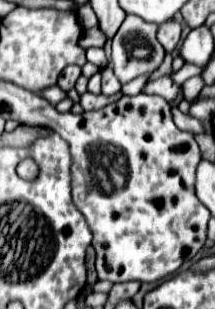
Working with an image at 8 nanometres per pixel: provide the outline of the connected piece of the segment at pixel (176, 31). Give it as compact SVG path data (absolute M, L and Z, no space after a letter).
M167 21L165 25L159 25L159 43L165 47L167 53L177 49L179 39L181 39L181 25L177 21Z

